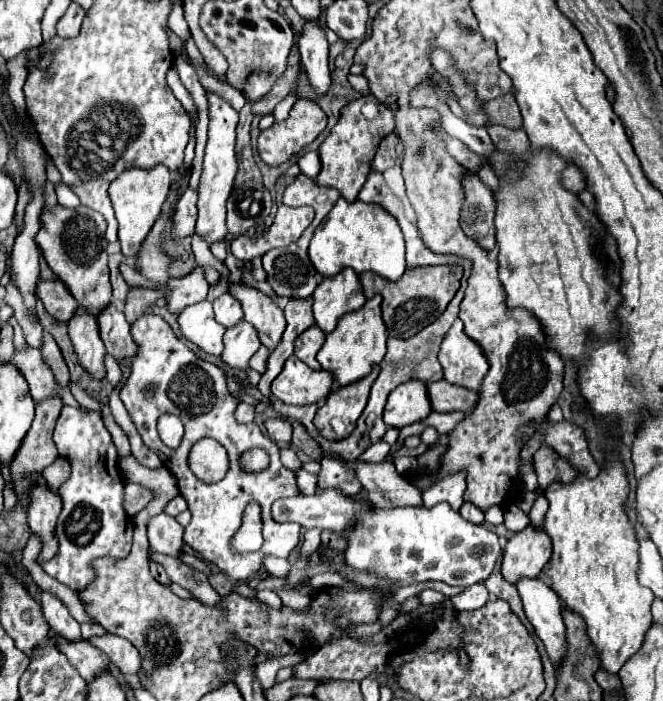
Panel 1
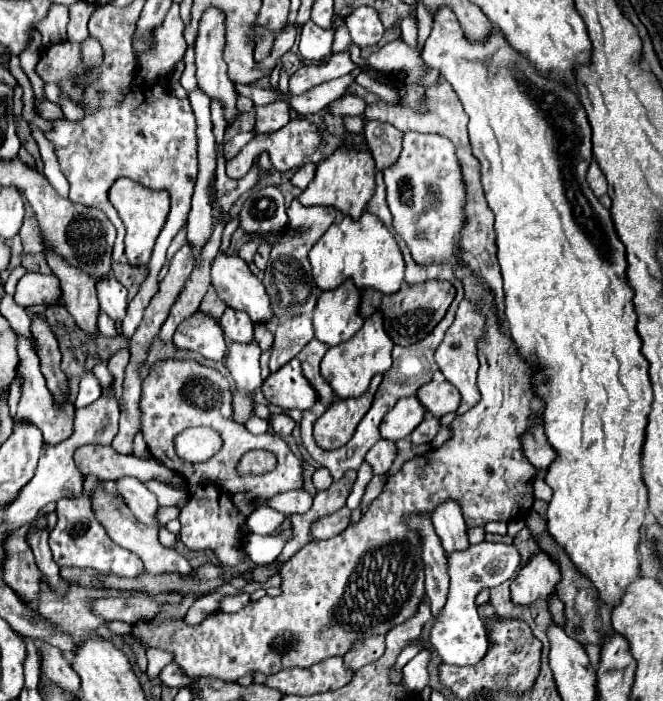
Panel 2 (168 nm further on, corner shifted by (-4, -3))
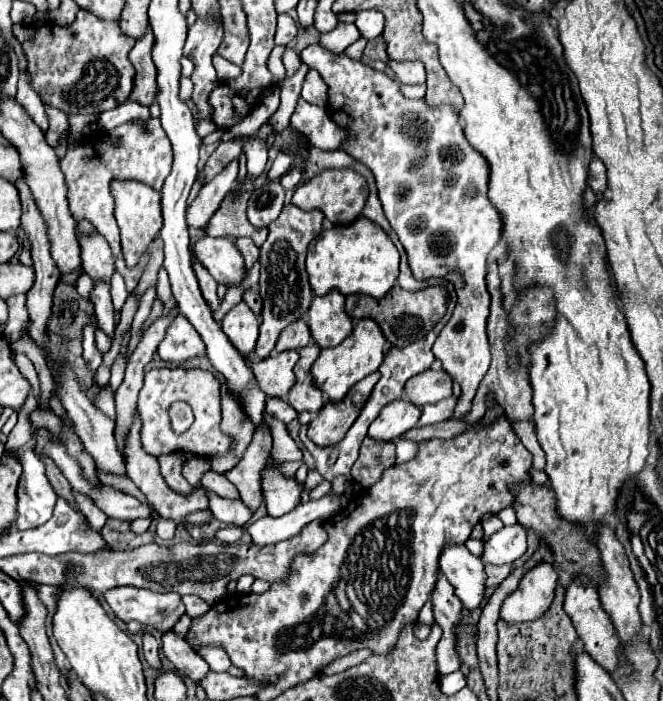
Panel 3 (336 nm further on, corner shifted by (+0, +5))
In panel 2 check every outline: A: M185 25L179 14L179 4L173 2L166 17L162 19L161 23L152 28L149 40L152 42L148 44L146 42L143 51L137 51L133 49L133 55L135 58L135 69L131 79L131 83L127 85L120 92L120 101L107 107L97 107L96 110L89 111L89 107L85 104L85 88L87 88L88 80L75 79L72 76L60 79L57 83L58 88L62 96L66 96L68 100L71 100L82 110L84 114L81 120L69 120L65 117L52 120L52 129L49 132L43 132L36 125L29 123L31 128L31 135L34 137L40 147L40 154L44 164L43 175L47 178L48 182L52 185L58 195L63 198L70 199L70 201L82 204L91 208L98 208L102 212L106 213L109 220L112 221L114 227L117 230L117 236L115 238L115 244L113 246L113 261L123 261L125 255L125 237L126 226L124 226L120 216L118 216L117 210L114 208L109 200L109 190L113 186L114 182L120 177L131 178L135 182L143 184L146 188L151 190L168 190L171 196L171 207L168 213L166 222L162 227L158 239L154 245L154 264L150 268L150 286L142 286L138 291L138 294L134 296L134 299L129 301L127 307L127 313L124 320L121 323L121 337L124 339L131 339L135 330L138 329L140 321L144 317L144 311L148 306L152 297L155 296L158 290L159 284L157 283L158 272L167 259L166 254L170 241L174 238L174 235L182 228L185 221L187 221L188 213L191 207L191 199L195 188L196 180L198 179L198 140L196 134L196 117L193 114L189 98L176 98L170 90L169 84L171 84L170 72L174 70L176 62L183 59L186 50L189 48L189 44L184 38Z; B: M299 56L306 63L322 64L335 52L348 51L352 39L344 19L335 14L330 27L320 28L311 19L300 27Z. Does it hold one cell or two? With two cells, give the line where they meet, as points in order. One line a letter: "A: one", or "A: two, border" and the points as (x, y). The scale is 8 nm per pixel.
A: two, border (45, 133), (44, 136), (50, 143), (60, 170), (68, 182), (69, 198)
B: two, border (344, 25), (334, 34), (333, 52)

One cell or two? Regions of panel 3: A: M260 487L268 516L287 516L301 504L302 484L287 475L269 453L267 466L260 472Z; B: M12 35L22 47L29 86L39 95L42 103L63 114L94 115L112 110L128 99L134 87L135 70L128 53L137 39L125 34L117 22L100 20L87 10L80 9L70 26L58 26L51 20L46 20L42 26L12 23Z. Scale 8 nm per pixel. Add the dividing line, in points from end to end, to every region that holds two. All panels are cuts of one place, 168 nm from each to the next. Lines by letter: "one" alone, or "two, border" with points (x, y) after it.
A: one
B: one

